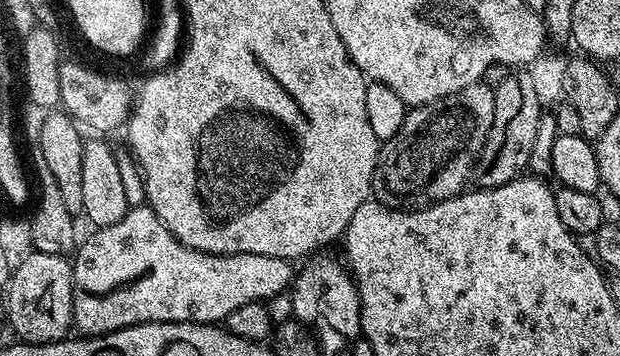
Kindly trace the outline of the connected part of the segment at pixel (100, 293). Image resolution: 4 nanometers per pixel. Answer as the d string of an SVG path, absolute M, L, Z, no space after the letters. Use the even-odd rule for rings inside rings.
M143 204L133 207L126 213L124 220L119 220L116 224L99 226L93 231L94 235L86 243L77 247L72 258L74 268L74 324L73 329L82 336L97 336L100 334L111 334L117 330L123 330L129 326L139 326L141 322L208 322L211 324L225 323L230 313L236 308L241 308L244 304L253 302L268 303L271 298L278 294L285 294L291 289L292 279L296 270L287 259L273 258L272 256L260 256L259 254L209 254L188 248L168 232L168 228L156 216L156 212L151 210L149 205Z

